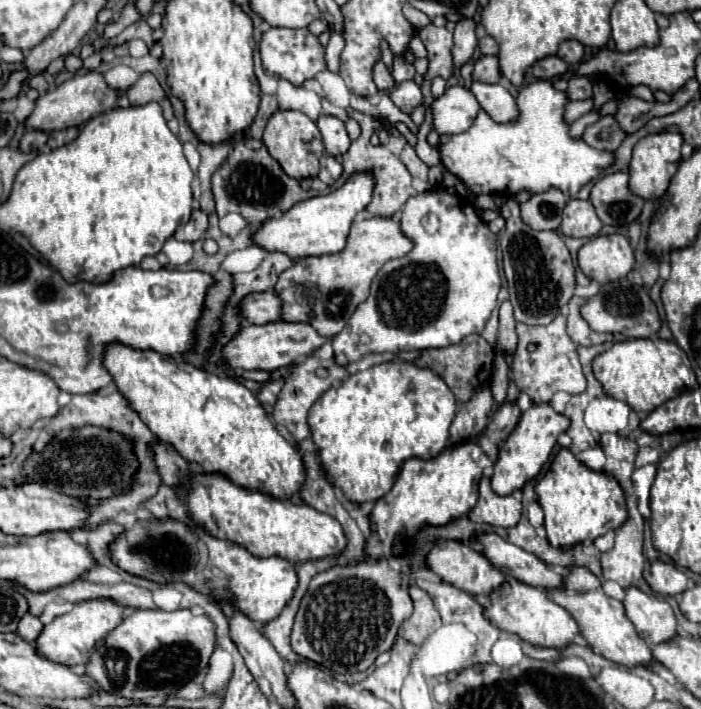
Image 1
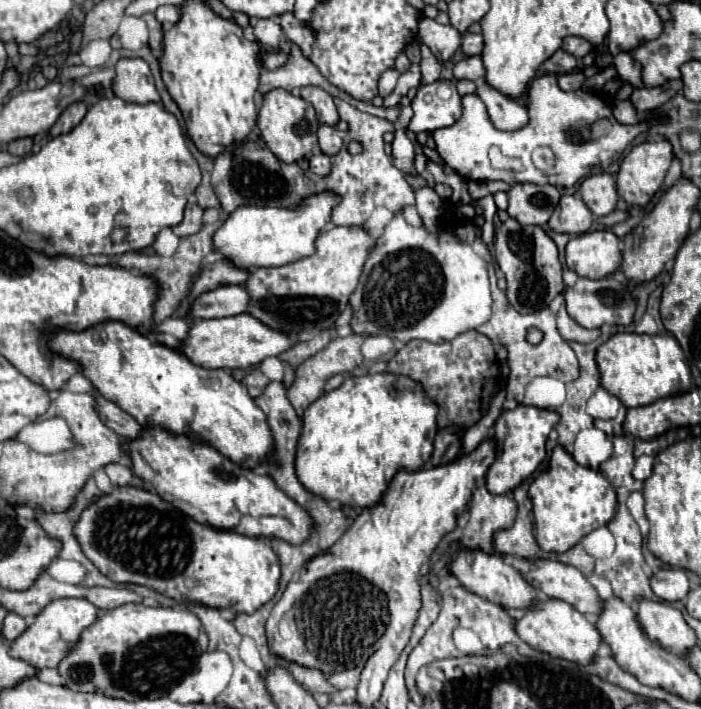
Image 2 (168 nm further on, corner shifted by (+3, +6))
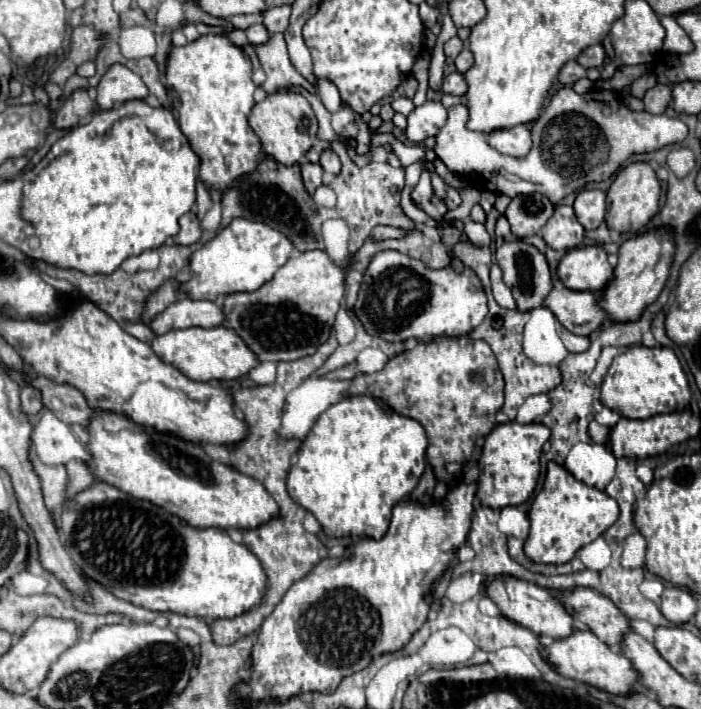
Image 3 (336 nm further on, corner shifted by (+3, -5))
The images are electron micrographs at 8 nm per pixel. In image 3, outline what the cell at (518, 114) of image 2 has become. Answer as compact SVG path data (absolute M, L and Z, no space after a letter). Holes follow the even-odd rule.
M516 125L516 127L504 129L504 131L492 131L488 135L488 143L496 151L500 151L504 155L512 155L512 157L526 157L532 147L530 131L526 125Z

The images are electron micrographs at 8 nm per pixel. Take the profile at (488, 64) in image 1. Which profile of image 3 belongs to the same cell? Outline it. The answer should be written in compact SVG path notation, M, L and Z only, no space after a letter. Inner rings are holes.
M450 73L444 83L442 83L442 91L444 93L450 93L450 95L464 95L466 93L466 83L464 83L464 77L462 73Z

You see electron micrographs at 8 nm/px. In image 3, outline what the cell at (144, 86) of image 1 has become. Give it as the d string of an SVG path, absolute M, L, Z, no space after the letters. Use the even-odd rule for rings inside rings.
M114 63L100 79L96 87L96 103L100 109L112 109L120 103L132 101L132 99L144 99L148 95L148 87L144 81L130 71L126 65Z

